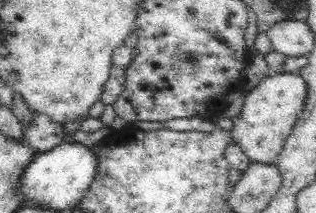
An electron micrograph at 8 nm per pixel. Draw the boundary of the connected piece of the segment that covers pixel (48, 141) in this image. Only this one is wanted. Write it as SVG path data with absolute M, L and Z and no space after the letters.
M34 113L24 126L23 138L29 141L29 145L35 147L36 152L47 152L63 142L63 126L53 121L47 114Z

